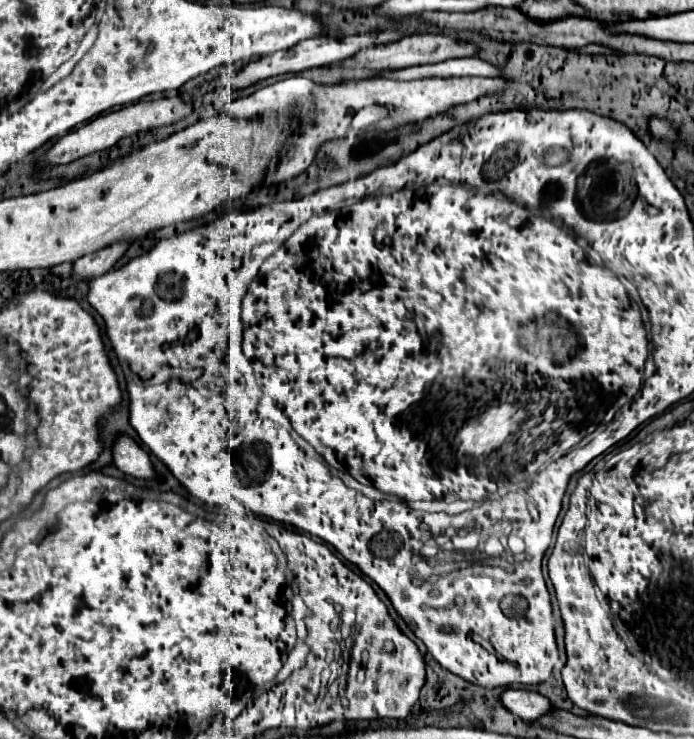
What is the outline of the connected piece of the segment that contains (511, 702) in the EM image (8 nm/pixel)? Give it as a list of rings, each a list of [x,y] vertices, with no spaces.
[[[506,690],[504,694],[500,694],[500,702],[524,722],[534,722],[536,718],[552,710],[550,700],[528,690]]]

